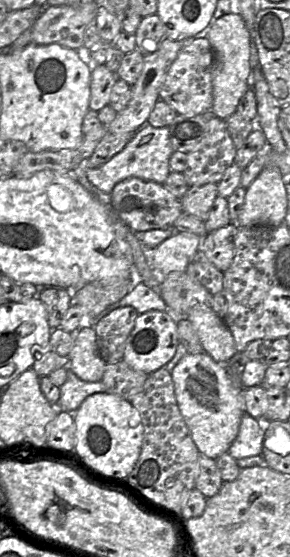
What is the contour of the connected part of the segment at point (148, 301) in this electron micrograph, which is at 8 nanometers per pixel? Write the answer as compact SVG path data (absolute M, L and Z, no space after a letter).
M141 282L137 284L135 288L130 293L126 294L121 300L108 306L97 317L97 321L114 309L123 306L133 307L139 314L150 310L166 312L176 323L188 318L188 315L181 315L167 306L158 293L158 289L152 289Z

